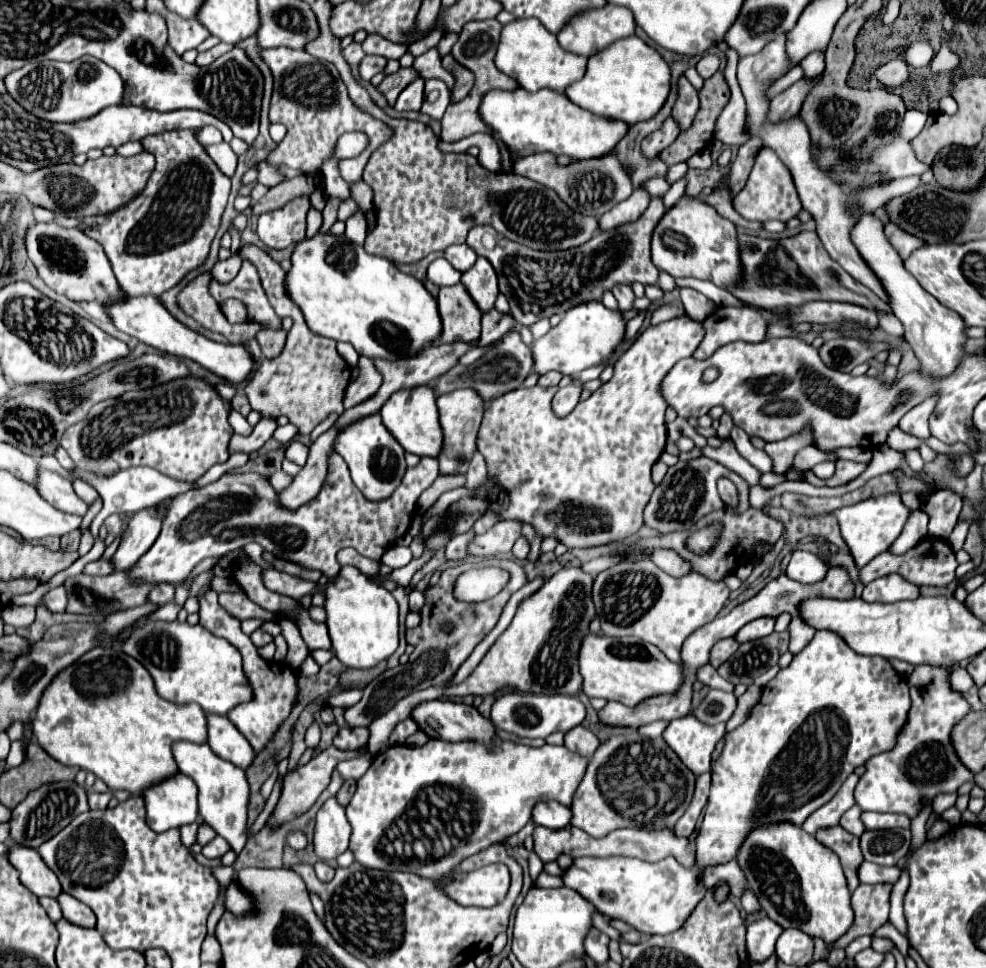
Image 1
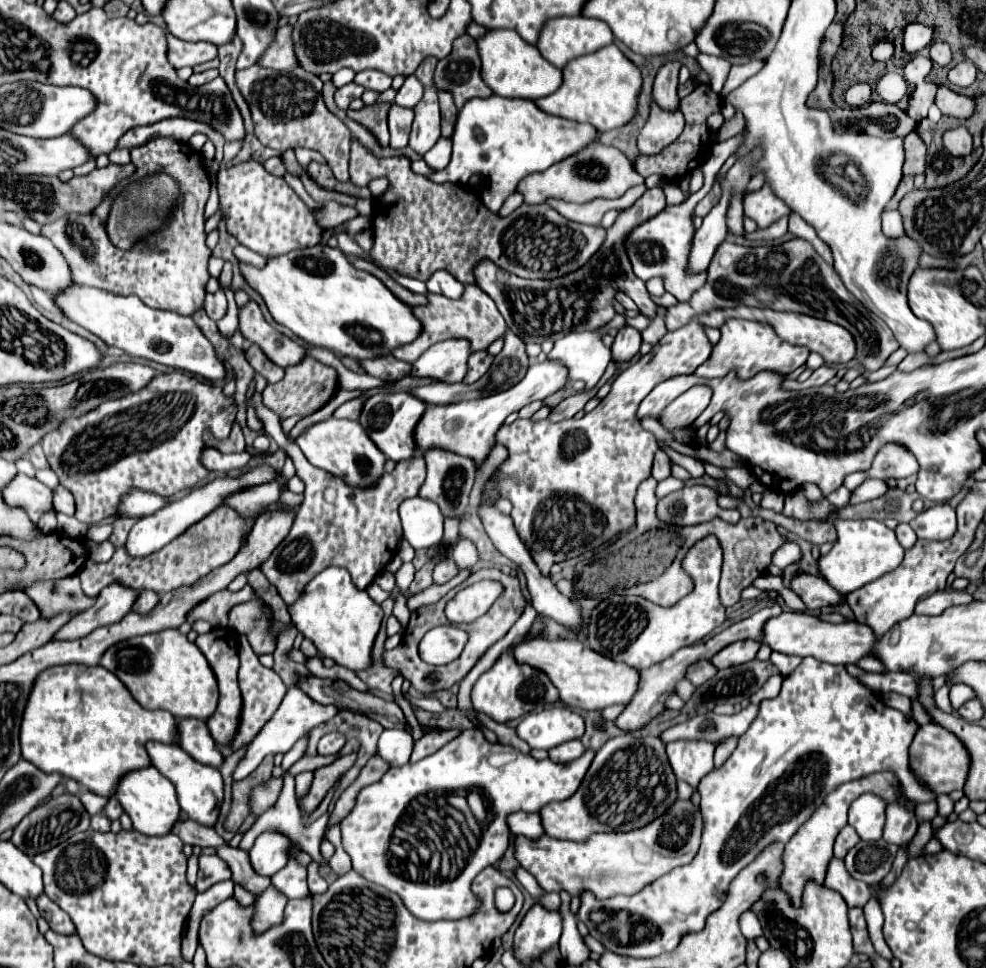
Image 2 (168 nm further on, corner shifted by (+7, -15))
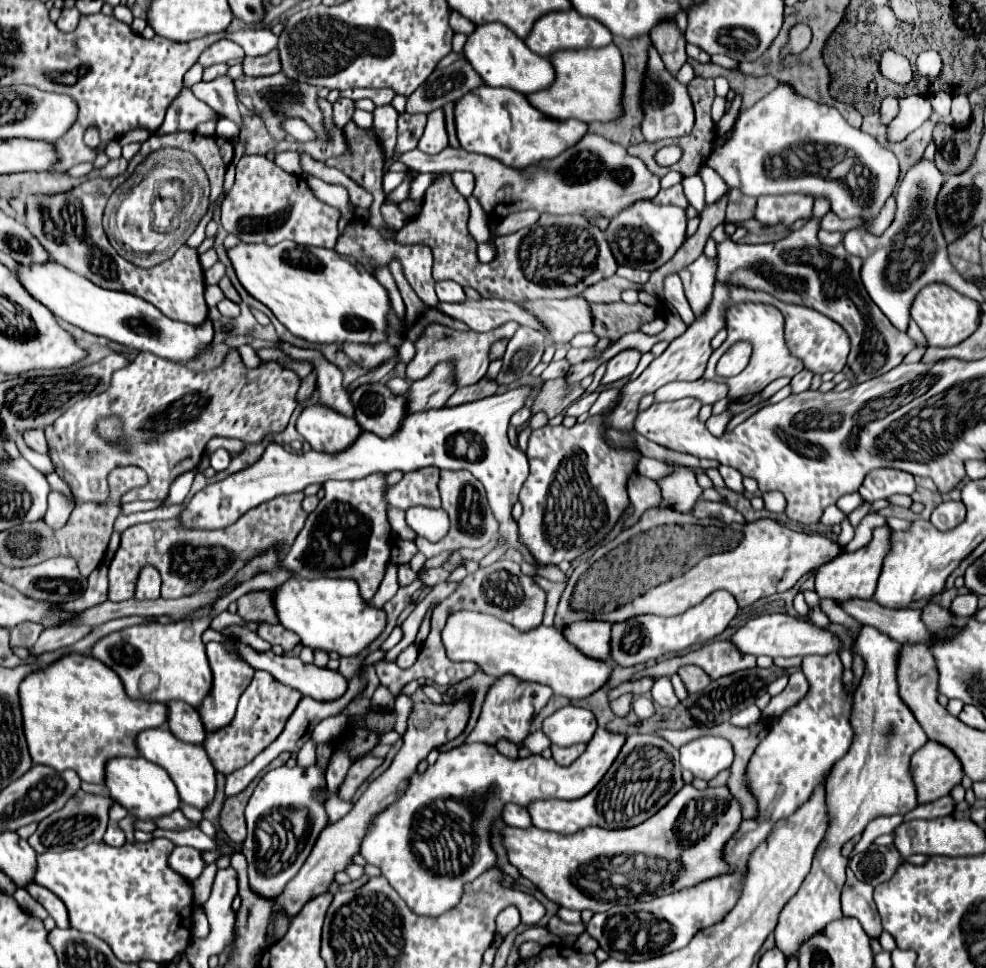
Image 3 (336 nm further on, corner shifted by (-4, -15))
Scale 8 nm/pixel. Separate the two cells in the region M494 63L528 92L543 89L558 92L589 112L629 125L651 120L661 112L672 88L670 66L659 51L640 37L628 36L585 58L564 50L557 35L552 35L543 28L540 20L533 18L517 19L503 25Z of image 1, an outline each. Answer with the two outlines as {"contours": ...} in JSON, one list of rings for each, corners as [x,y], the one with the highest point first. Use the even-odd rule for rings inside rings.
{"contours":[[[[523,18],[503,25],[494,63],[500,71],[517,80],[519,87],[524,87],[528,92],[548,89],[565,95],[568,86],[578,82],[586,74],[588,58],[564,50],[557,35],[552,35],[543,28],[540,20]]],[[[633,35],[588,57],[586,74],[568,86],[565,96],[589,112],[632,125],[651,120],[661,112],[667,104],[670,88],[672,73],[668,63],[659,51]]]]}

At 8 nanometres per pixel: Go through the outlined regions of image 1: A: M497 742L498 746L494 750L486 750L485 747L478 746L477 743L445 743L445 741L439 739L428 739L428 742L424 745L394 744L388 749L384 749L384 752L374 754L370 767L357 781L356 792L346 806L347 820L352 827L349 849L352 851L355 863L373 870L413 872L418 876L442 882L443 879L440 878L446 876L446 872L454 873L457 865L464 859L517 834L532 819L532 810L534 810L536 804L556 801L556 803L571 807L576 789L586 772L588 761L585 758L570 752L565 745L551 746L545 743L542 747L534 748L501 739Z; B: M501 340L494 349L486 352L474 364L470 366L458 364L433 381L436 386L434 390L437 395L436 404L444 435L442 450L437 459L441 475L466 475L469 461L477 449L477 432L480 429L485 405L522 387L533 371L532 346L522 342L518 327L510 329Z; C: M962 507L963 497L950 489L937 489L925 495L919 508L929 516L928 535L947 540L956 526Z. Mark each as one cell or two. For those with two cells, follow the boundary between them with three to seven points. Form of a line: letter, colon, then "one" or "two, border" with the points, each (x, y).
A: one
B: two, border (437, 395), (446, 391), (452, 391), (457, 387), (471, 387), (486, 403)
C: one

